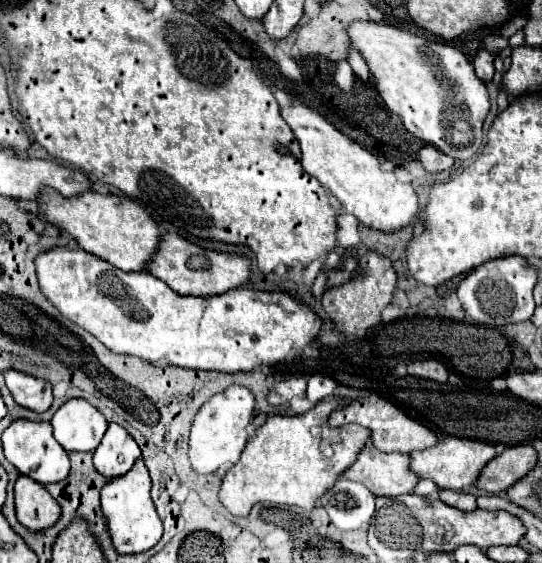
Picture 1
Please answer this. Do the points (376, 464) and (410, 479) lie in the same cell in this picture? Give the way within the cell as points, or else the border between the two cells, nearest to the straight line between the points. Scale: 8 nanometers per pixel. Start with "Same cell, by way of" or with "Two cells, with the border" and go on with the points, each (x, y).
Same cell, by way of (393, 467)

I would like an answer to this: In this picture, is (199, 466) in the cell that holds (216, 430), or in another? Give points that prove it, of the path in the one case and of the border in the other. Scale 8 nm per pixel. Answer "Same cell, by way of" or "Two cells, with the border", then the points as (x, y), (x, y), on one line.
Same cell, by way of (210, 445)

